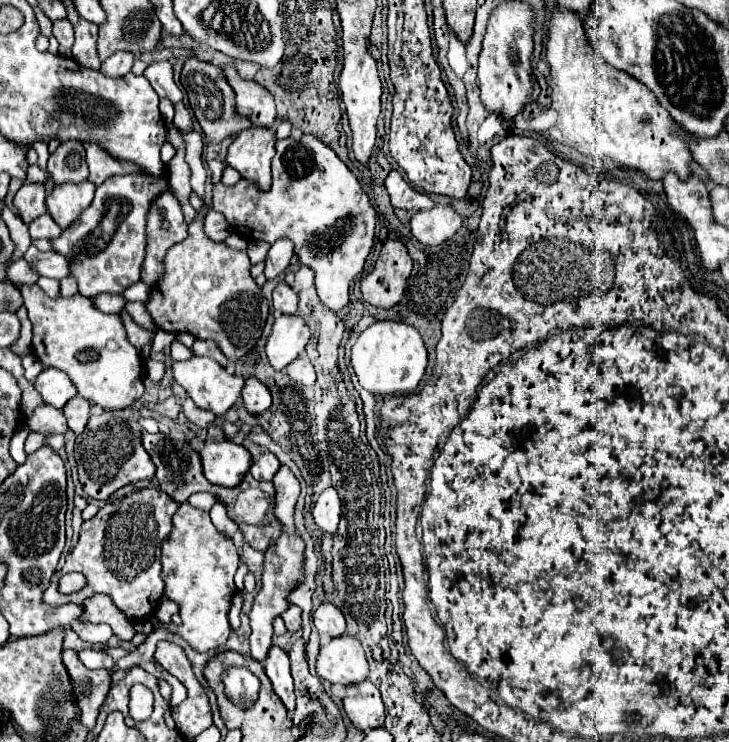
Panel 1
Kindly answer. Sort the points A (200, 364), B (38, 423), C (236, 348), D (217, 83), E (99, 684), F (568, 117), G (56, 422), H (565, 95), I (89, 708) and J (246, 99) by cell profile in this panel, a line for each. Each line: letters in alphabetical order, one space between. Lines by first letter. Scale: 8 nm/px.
A
B G
C
D
E I
F H
J

